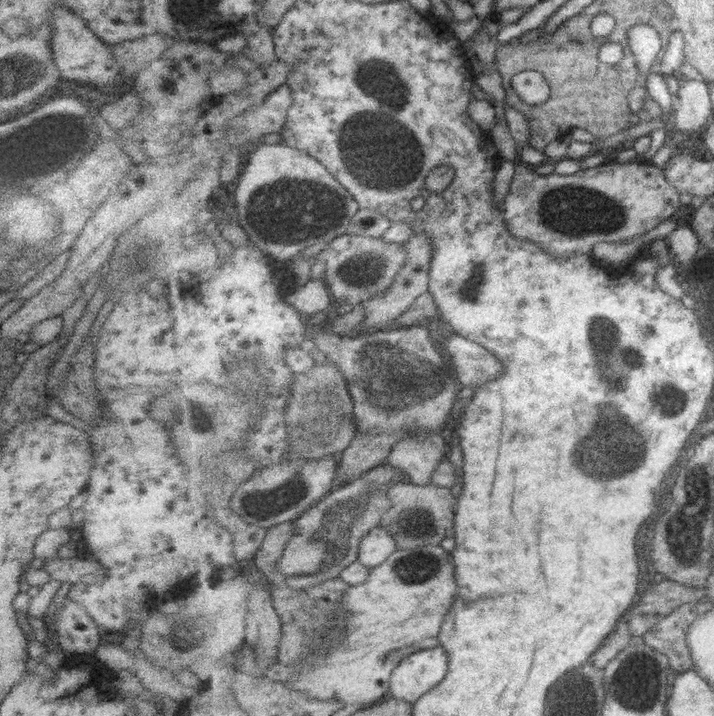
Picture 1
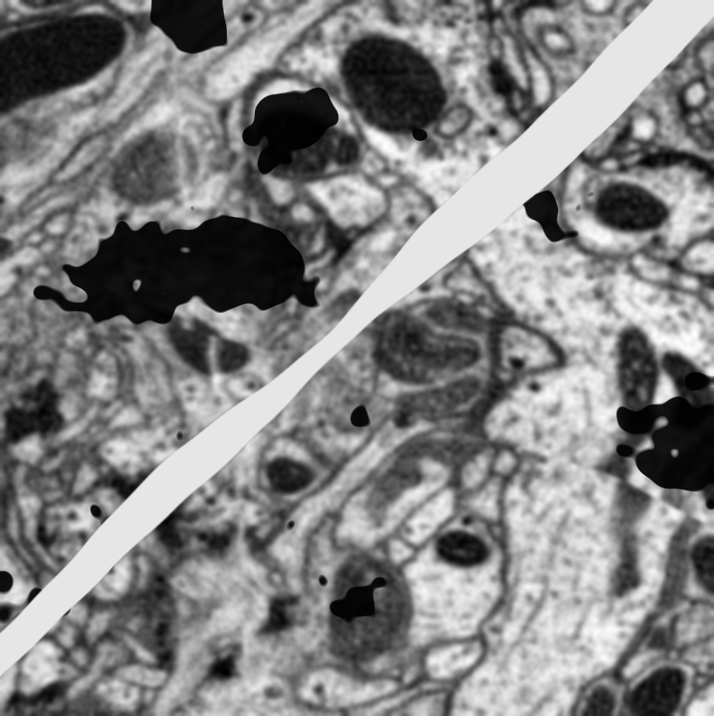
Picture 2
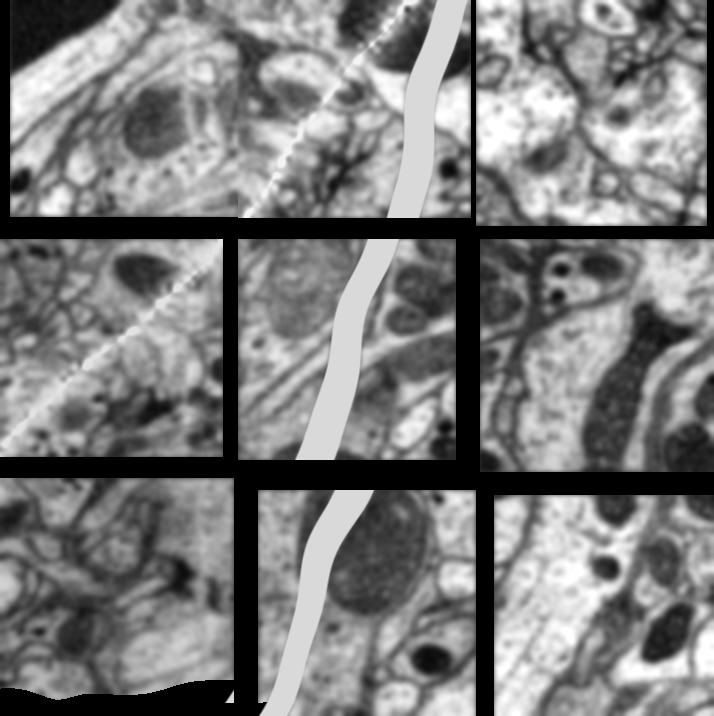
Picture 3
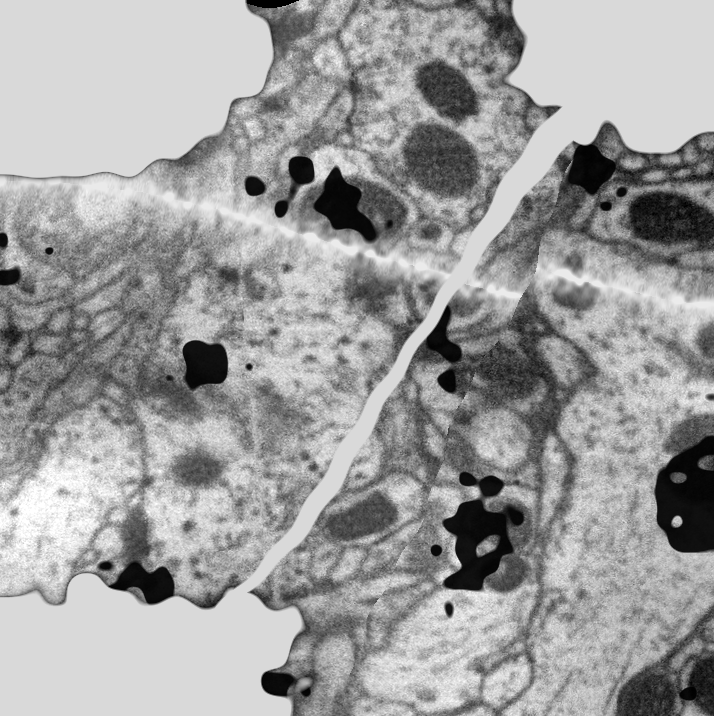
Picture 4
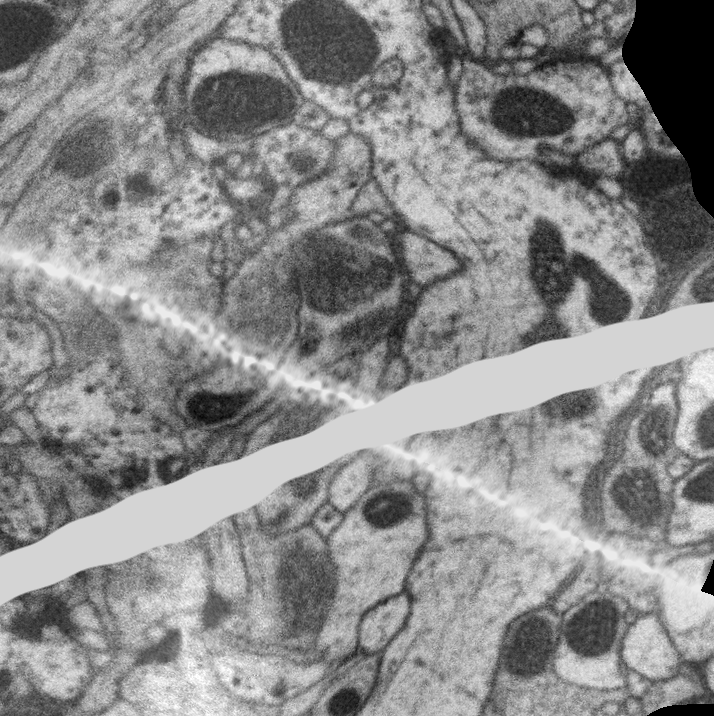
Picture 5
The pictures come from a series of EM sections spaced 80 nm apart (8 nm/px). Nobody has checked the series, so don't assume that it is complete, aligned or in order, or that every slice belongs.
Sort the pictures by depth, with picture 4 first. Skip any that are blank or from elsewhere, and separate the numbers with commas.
4, 1, 5, 2, 3

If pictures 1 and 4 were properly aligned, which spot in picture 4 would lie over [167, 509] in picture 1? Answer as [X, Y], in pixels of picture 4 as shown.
[232, 512]

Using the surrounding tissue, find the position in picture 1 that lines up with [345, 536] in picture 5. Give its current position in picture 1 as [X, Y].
[378, 588]

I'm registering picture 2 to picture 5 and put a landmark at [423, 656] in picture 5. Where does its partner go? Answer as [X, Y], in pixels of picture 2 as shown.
[490, 709]

